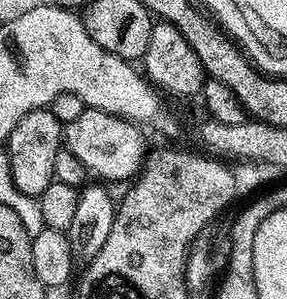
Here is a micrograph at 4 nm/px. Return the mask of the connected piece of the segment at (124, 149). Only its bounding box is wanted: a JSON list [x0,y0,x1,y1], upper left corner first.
[62,107,146,182]

